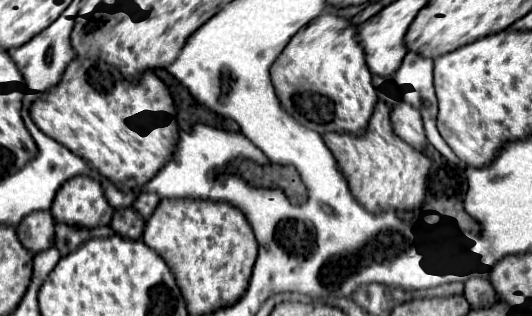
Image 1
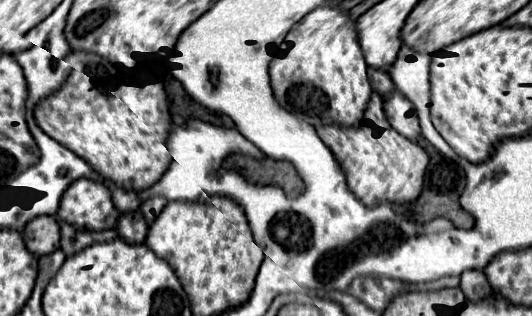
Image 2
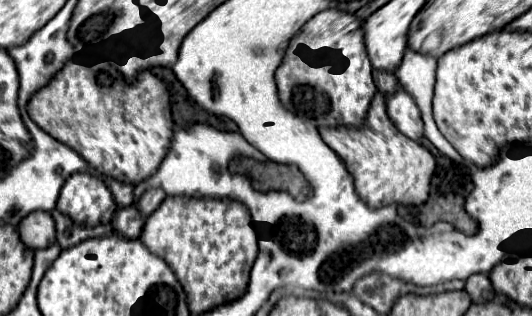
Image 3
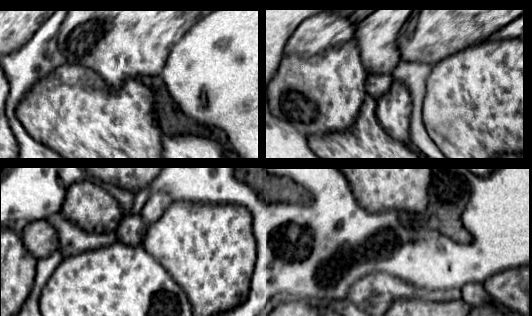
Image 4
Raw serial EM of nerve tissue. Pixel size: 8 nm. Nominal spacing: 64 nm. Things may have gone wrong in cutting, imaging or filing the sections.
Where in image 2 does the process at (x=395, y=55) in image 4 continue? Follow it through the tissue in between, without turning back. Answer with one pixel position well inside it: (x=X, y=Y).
(x=379, y=31)

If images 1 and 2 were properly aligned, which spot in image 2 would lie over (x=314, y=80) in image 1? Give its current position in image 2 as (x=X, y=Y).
(x=309, y=76)

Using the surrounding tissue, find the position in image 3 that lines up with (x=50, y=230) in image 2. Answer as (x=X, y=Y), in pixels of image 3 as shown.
(x=45, y=226)

